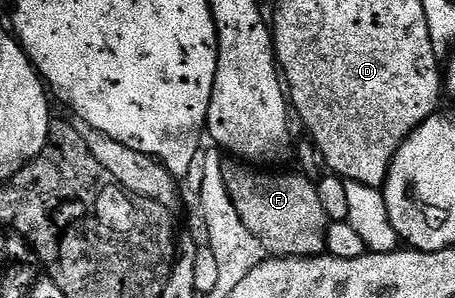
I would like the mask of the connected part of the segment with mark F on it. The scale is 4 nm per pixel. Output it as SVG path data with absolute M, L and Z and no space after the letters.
M226 161L224 185L243 224L255 234L266 255L275 258L322 255L331 221L319 199L316 183L299 172L263 174L253 168L256 167Z

